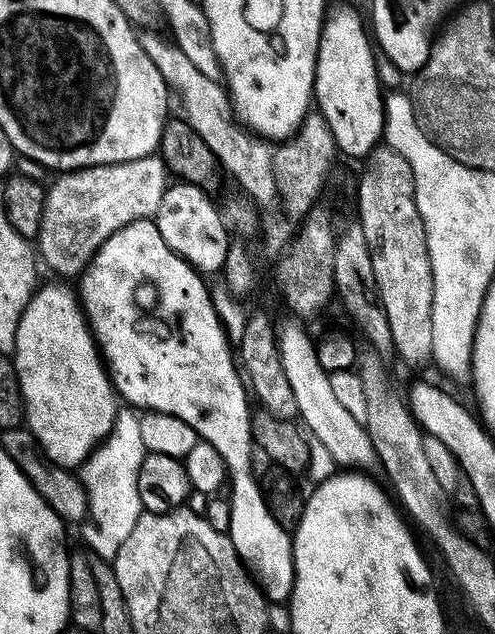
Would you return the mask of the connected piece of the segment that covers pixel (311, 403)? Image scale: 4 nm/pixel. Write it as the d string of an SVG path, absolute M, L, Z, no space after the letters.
M294 324L298 325L290 325L283 333L279 332L276 340L284 375L288 375L288 387L292 387L298 417L305 432L324 443L324 448L332 455L335 466L345 467L350 471L370 471L373 465L375 467L379 464L379 459L372 439L366 433L365 424L352 419L352 415L336 400L336 394L332 392L330 373L320 365L320 359L317 358L315 338L306 334L306 329L302 326L305 324Z

